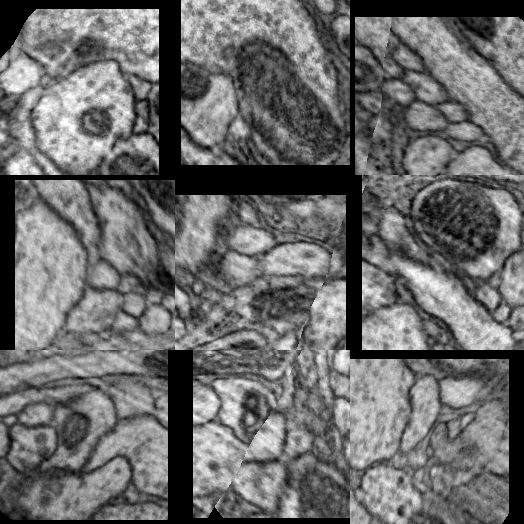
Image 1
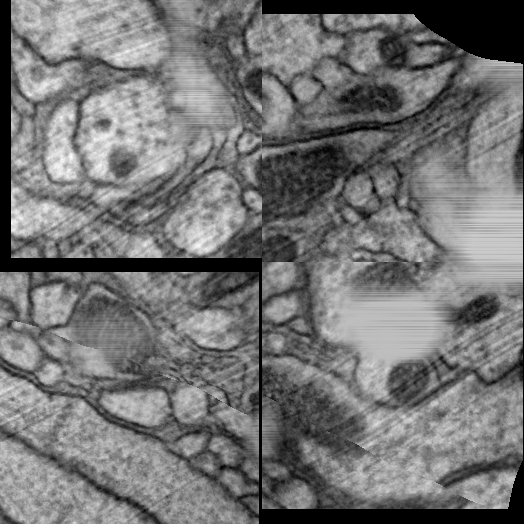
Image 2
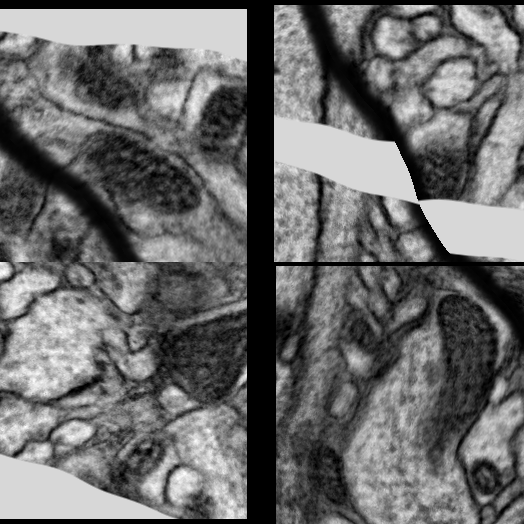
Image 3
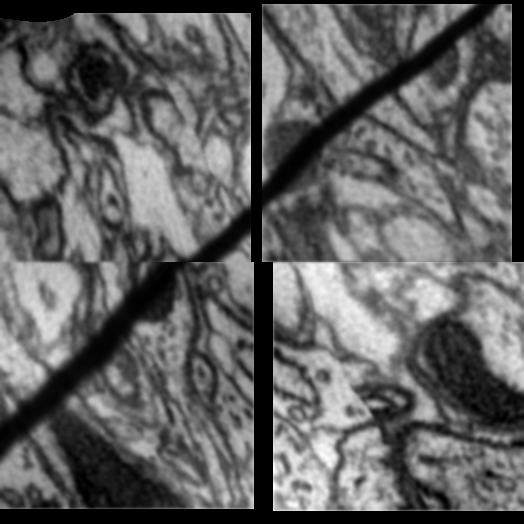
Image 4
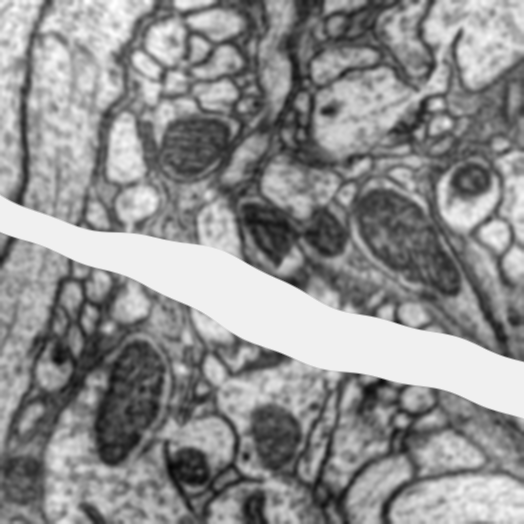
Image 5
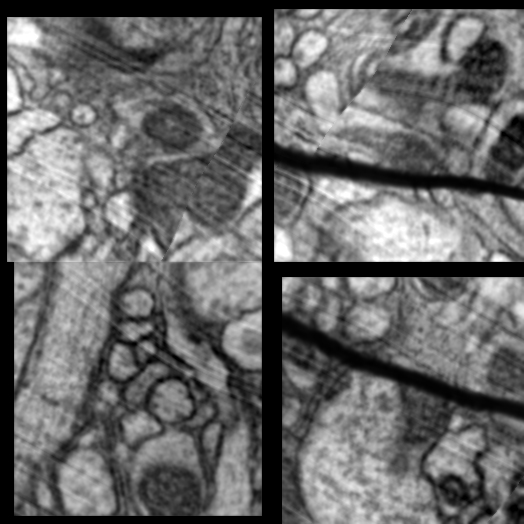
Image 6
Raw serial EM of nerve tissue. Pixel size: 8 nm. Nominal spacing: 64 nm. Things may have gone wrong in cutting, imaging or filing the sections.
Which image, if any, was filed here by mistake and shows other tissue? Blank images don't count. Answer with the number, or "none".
4

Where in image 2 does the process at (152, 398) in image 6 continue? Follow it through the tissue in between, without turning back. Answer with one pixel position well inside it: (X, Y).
(53, 304)

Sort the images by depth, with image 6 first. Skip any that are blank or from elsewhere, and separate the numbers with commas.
6, 3, 1, 5, 2

